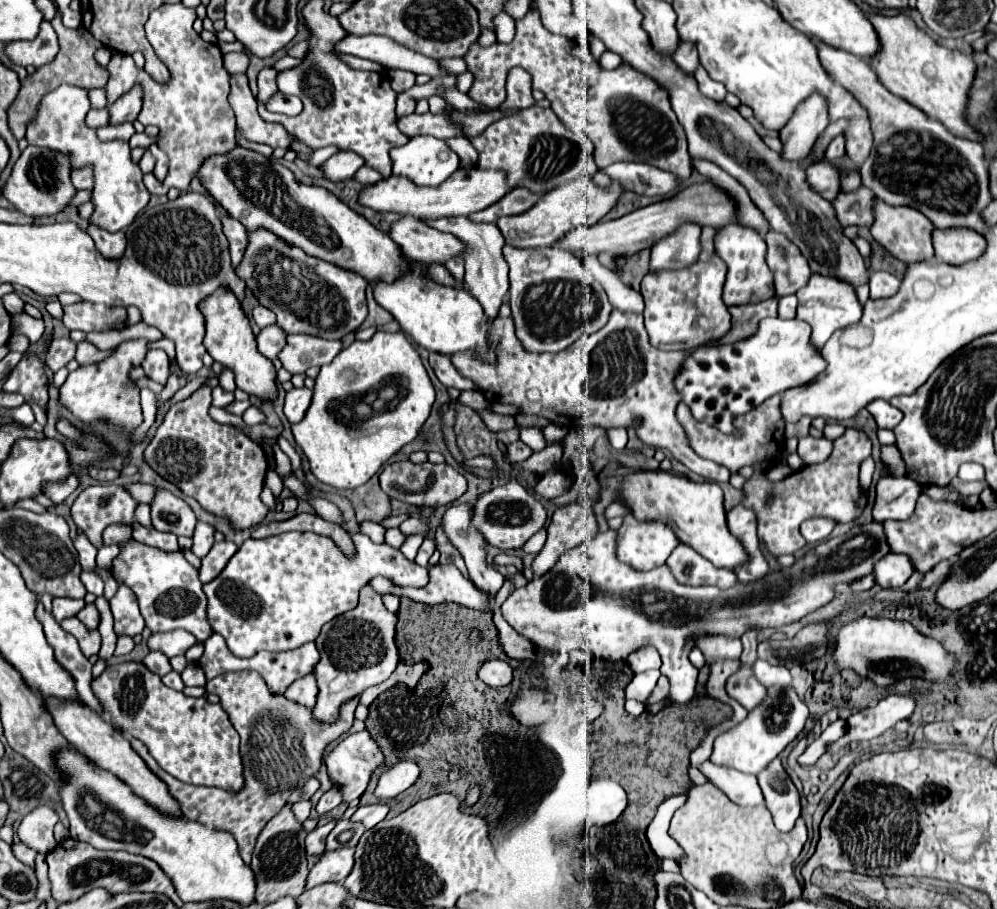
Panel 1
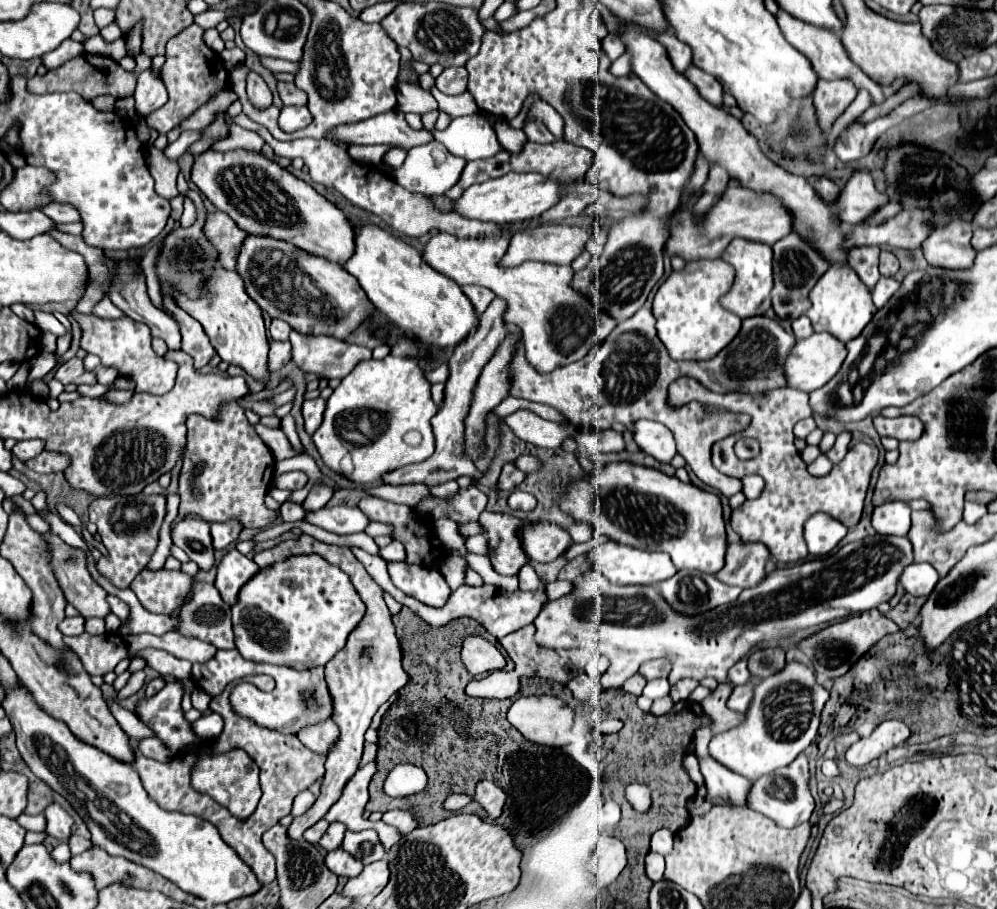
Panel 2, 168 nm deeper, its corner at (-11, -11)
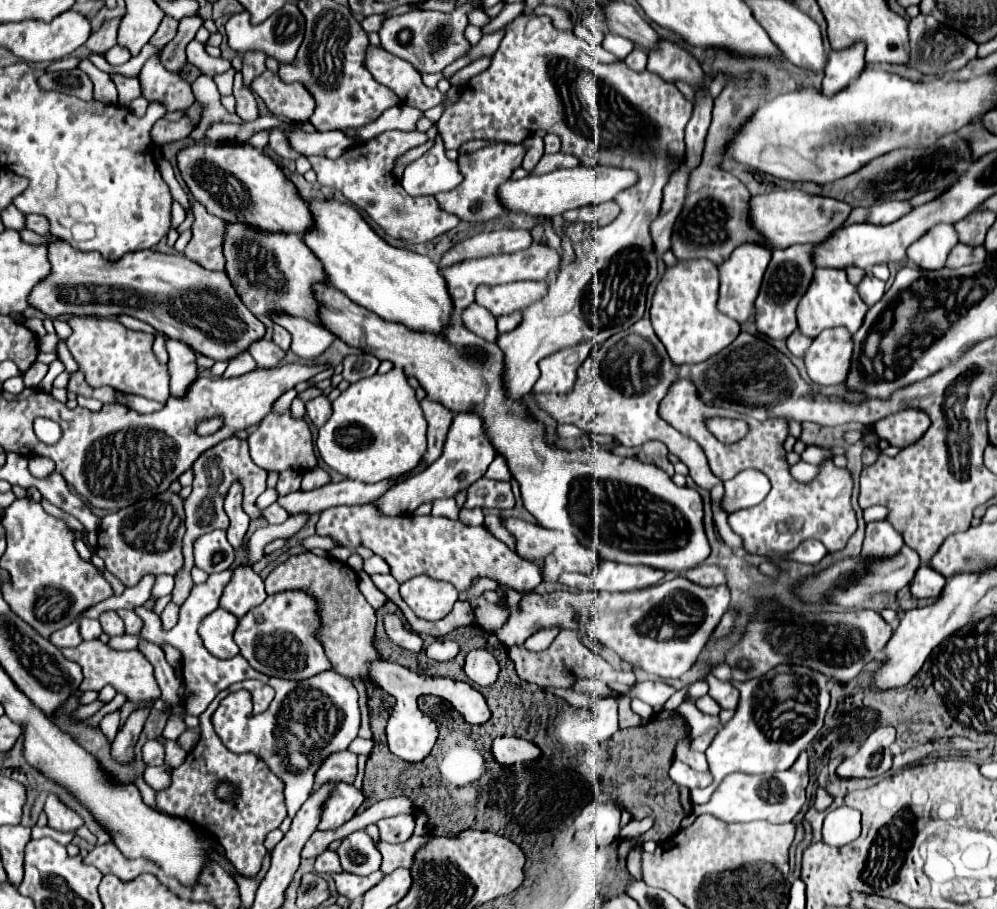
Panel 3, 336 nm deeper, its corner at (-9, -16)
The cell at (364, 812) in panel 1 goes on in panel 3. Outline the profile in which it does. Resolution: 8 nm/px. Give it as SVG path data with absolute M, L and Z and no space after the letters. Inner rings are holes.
M400 814L392 818L384 818L378 822L380 838L390 844L406 842L414 832L414 816L412 814Z

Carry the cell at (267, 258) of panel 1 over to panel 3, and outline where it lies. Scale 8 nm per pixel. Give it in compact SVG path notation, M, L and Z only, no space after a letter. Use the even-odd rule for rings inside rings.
M226 222L222 250L226 260L224 270L234 290L254 316L286 312L320 324L316 316L318 302L312 296L312 284L316 280L326 280L326 274L322 272L318 258L310 252L310 248L306 248L298 234L262 232L240 222Z

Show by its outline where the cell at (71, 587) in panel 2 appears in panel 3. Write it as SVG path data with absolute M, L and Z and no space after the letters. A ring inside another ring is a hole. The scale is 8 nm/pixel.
M104 612L100 616L100 624L104 628L104 632L112 638L112 636L122 636L124 634L124 622L120 620L120 616L116 612Z

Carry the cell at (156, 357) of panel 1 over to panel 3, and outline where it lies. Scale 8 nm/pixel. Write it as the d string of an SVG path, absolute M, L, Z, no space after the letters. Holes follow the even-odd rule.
M72 316L68 326L72 328L72 334L68 336L66 346L92 388L110 386L122 394L138 394L166 404L170 398L170 376L166 364L160 364L152 352L152 334L134 332L116 320L98 316Z

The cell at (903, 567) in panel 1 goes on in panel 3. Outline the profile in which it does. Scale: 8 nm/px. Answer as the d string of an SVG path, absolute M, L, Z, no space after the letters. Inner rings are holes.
M920 566L910 584L910 590L916 598L938 598L944 584L946 578L940 572L936 572L932 566Z

